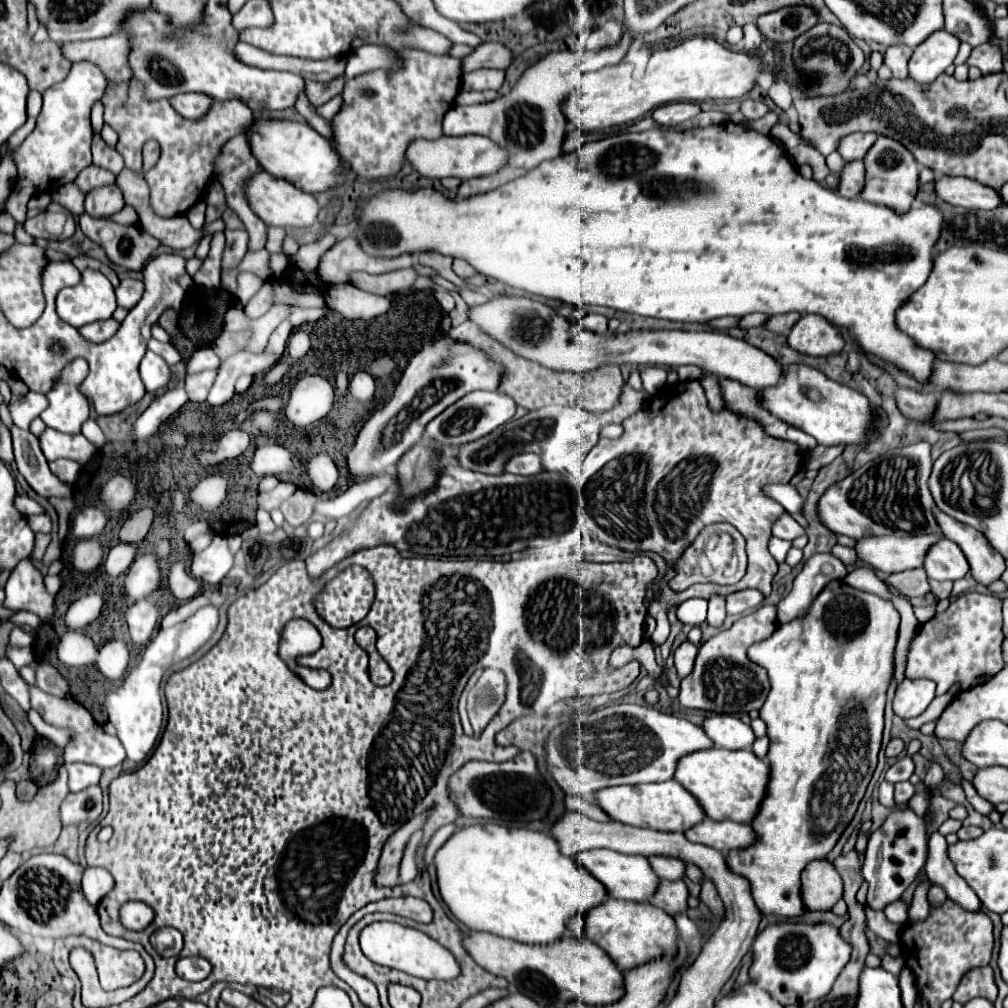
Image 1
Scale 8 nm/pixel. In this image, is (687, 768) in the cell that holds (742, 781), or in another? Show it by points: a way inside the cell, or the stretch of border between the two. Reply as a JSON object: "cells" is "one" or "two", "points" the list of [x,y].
{"cells":"one","points":[[746,774]]}

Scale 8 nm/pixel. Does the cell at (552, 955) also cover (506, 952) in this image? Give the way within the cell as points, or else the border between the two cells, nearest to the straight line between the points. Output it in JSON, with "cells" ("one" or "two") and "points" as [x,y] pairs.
{"cells":"one","points":[[530,961]]}

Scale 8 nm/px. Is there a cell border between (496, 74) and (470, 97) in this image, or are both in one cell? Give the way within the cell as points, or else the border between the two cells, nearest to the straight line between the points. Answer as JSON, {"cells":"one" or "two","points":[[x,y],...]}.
{"cells":"two","points":[[461,90],[474,90],[477,92],[485,90],[494,90],[499,92]]}

